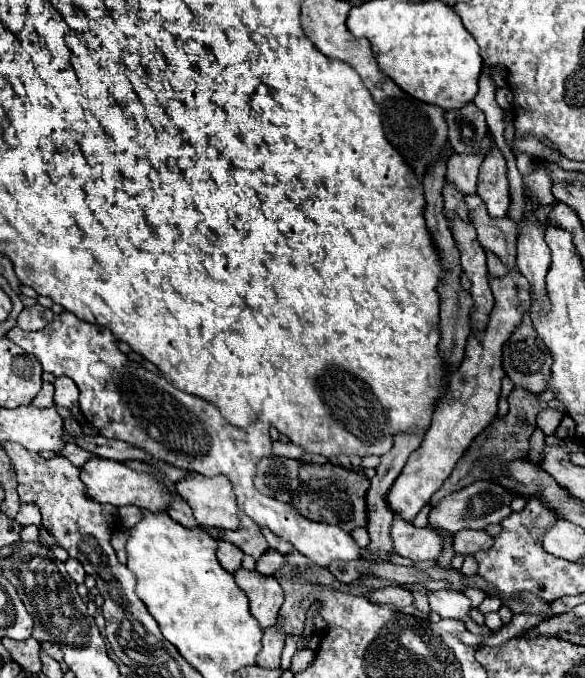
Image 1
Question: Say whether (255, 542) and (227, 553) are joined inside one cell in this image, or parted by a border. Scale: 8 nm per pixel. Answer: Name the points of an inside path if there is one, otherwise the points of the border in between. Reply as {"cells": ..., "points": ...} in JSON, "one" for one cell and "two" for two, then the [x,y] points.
{"cells":"two","points":[[221,539],[226,539],[228,542],[235,544],[238,548],[240,548],[240,550],[242,550],[243,553]]}

